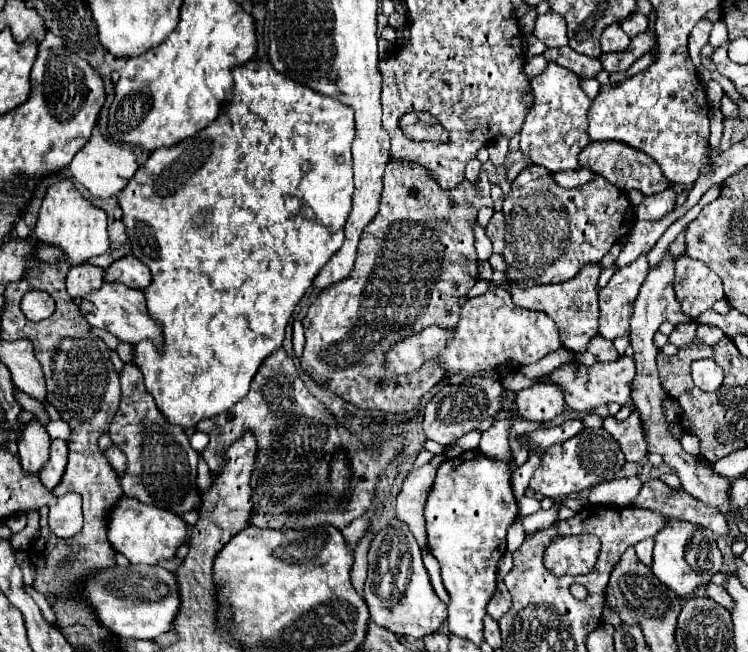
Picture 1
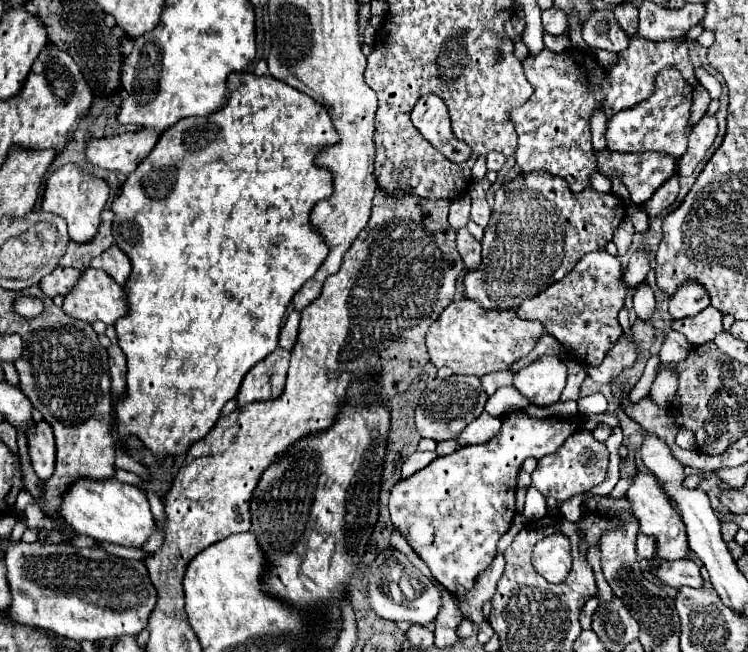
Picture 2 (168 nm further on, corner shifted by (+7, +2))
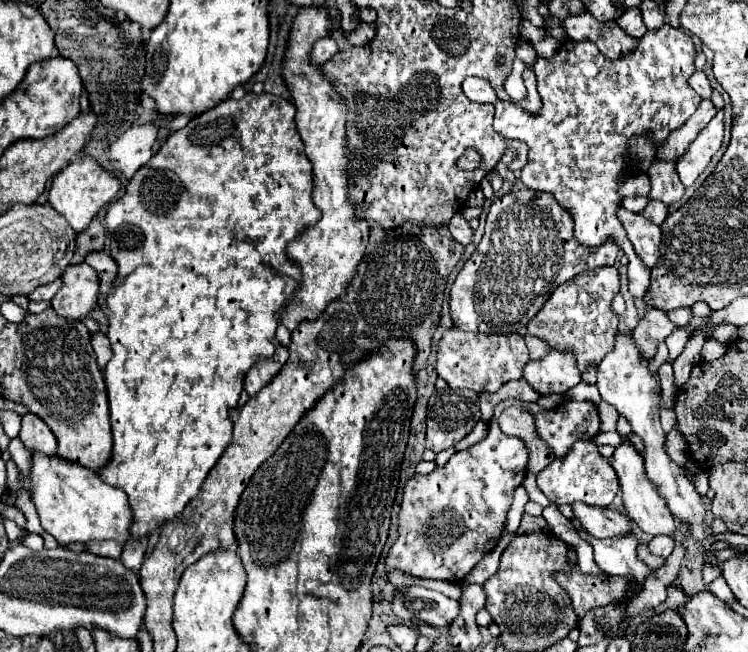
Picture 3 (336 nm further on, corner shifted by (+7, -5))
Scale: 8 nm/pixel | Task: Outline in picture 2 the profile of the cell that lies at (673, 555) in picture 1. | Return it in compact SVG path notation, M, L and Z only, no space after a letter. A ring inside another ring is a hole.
M636 473L636 481L628 489L626 495L632 501L632 515L640 523L640 533L652 535L656 539L654 559L656 561L676 561L676 559L688 557L690 547L688 547L688 537L686 537L684 523L682 523L680 515L670 507L668 497L662 493L662 487L656 483L656 477L646 475L646 473Z

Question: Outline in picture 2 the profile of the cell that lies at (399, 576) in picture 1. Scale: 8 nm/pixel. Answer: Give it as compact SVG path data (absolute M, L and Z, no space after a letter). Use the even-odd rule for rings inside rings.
M386 547L370 565L368 601L372 611L382 619L408 625L428 625L438 615L440 591L430 585L430 579L422 575L404 553L400 553L394 547Z

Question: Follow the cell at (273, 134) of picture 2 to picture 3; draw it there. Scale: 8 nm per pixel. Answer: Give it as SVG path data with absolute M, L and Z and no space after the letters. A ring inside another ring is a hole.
M246 94L242 100L228 98L220 102L216 108L202 112L182 130L176 130L168 136L164 146L158 150L144 168L136 170L126 186L126 194L110 204L106 212L106 230L108 230L108 254L118 264L118 276L108 292L106 308L108 308L108 340L112 344L112 360L104 368L104 380L108 390L108 406L110 406L110 424L112 424L112 456L98 470L100 480L120 488L128 494L130 508L134 512L134 520L130 526L130 538L142 540L150 538L156 530L160 530L166 522L174 520L192 496L200 490L204 476L208 476L208 468L216 464L228 440L232 440L232 420L230 410L238 406L238 398L242 392L242 378L260 360L266 360L274 354L276 342L276 326L280 316L294 296L300 284L300 268L296 268L286 256L286 244L302 234L308 226L314 226L320 220L320 210L314 206L312 188L312 164L304 152L304 144L300 140L296 122L296 106L278 96L278 108L272 104L272 96L268 94Z

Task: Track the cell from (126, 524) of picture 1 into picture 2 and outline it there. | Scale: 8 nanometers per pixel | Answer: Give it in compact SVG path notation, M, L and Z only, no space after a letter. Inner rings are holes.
M116 477L106 481L76 481L64 495L60 515L72 525L72 529L76 529L76 533L122 547L140 549L156 531L156 521L152 517L148 497L138 487L120 483Z

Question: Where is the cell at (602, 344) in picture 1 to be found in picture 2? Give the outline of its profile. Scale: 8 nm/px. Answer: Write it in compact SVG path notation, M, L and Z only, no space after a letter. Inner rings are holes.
M622 335L604 355L604 361L600 365L586 365L586 373L594 383L606 385L614 377L618 377L624 367L630 367L634 359L636 359L636 345L630 337Z

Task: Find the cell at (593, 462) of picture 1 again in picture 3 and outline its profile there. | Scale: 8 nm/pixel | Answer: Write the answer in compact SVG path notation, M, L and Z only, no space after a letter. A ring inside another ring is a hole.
M580 440L572 446L572 450L564 458L556 458L550 462L544 470L536 474L538 488L548 496L548 500L556 506L560 504L572 504L572 502L584 502L590 506L602 506L606 508L618 490L616 484L616 472L612 472L610 462L598 452L598 446L588 440Z

